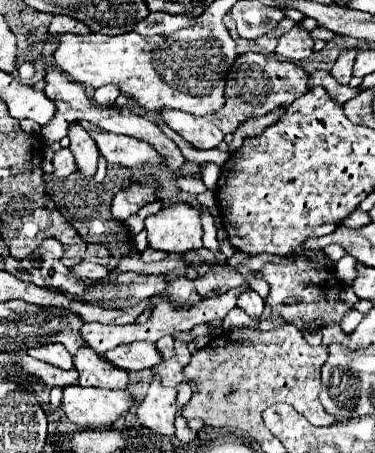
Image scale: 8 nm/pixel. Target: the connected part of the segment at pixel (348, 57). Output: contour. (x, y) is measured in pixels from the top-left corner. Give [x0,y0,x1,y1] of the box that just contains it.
[333,50,357,82]

